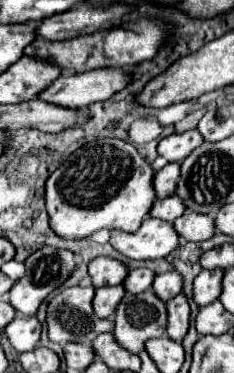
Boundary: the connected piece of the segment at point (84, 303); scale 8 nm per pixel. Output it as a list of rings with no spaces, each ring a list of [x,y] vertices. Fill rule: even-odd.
[[[66,288],[48,304],[48,336],[52,342],[92,342],[102,332],[112,332],[110,318],[98,318],[92,310],[90,288]]]

